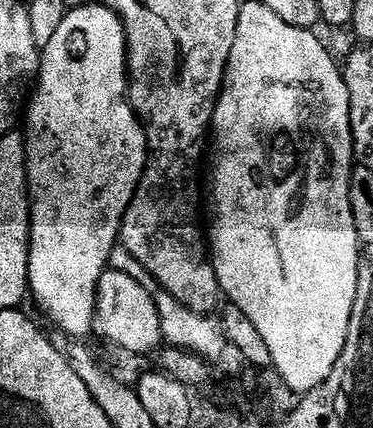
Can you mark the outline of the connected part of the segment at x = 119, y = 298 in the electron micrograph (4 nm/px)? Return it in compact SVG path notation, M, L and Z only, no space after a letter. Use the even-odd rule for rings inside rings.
M108 268L99 280L95 320L98 332L103 332L117 348L124 349L127 353L153 352L152 354L154 354L165 341L158 305L155 302L155 293L141 287L141 283L137 283L137 279L113 268Z

